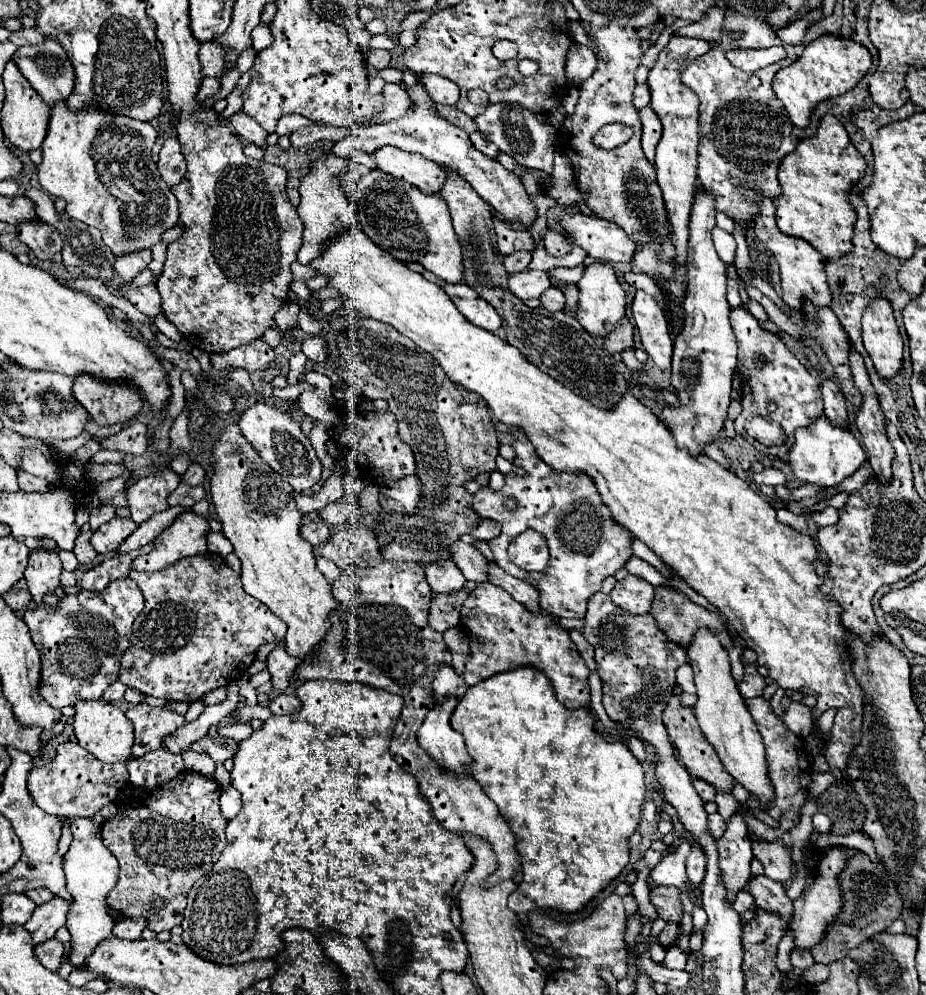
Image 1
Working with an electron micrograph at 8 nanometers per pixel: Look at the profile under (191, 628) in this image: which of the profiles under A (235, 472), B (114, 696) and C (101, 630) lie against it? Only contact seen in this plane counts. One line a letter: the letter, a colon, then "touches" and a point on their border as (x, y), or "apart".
A: touches (265, 605)
B: touches (122, 683)
C: touches (112, 581)

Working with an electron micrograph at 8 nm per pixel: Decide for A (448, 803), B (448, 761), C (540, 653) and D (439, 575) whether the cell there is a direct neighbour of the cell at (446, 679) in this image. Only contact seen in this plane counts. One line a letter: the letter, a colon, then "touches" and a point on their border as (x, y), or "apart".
A: touches (433, 681)
B: touches (445, 699)
C: touches (465, 681)
D: apart

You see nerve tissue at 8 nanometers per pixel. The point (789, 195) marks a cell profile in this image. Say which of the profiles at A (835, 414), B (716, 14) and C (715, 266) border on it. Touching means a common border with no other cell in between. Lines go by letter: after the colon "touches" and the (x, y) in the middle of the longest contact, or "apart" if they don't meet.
A: apart
B: apart
C: apart

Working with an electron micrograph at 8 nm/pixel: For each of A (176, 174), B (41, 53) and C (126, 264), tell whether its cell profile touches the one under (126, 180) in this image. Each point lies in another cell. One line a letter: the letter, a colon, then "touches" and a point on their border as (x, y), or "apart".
A: touches (160, 176)
B: touches (58, 101)
C: touches (133, 251)

